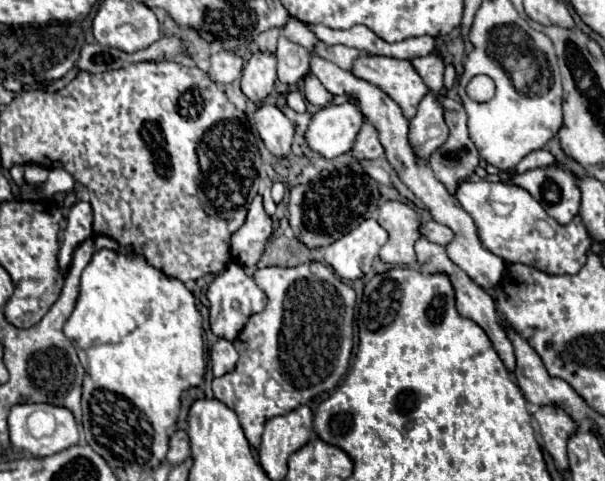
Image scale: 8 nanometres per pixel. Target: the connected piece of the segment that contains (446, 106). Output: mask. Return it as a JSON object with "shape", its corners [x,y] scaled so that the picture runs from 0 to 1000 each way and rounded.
{"shape":[[[726,200],[726,208],[732,216],[736,254],[739,254],[745,279],[742,279],[739,295],[726,312],[719,312],[719,320],[712,320],[709,341],[712,341],[712,353],[719,358],[719,366],[736,383],[742,403],[752,407],[752,395],[759,391],[759,383],[775,374],[785,362],[785,349],[792,345],[792,316],[785,312],[785,299],[779,295],[779,287],[772,279],[772,233],[765,229],[765,220],[739,200]]]}

